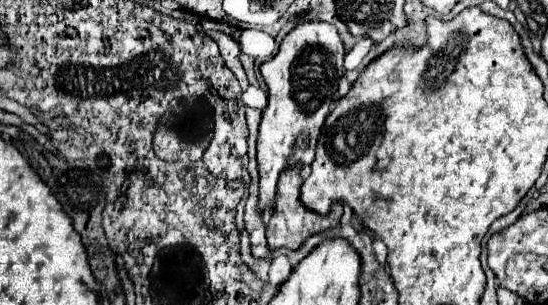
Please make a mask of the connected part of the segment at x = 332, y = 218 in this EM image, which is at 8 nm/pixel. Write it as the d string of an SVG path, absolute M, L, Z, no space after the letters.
M286 170L280 180L278 180L278 198L276 198L276 208L270 216L270 224L266 228L266 238L268 238L268 250L274 252L278 248L290 248L290 250L298 250L304 240L308 236L320 234L324 230L336 228L340 224L342 218L342 204L336 202L332 206L332 210L328 214L314 214L308 208L304 208L304 204L300 202L300 186L302 186L302 170Z

